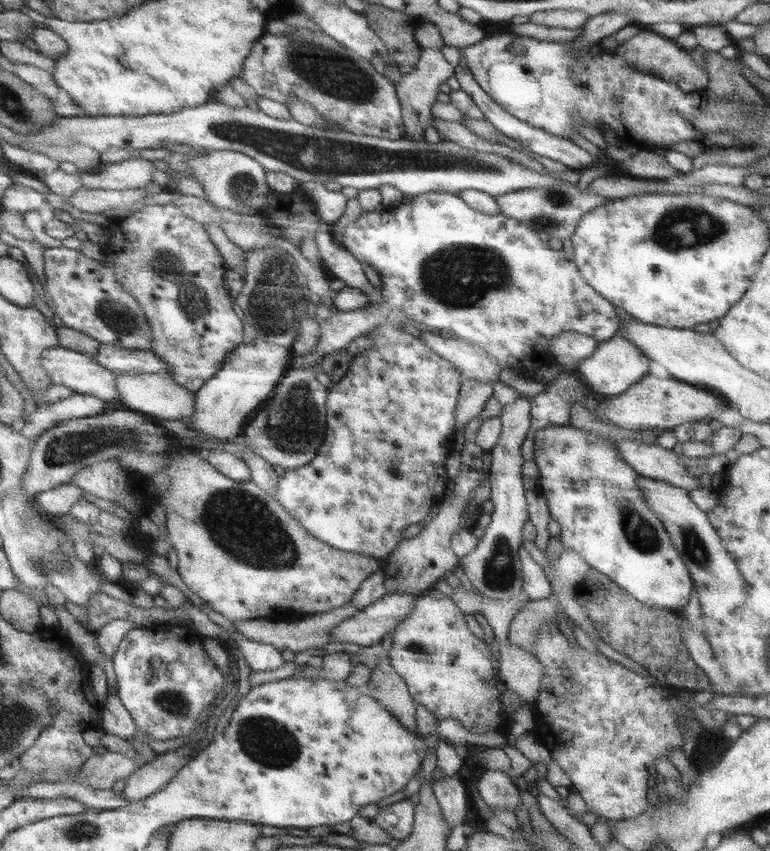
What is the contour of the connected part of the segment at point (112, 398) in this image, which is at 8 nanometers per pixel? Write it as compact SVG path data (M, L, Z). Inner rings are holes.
M58 345L49 348L42 355L42 366L53 380L54 385L63 385L72 389L73 393L94 396L106 403L120 402L120 394L116 388L118 372L102 366L95 356L85 355Z

